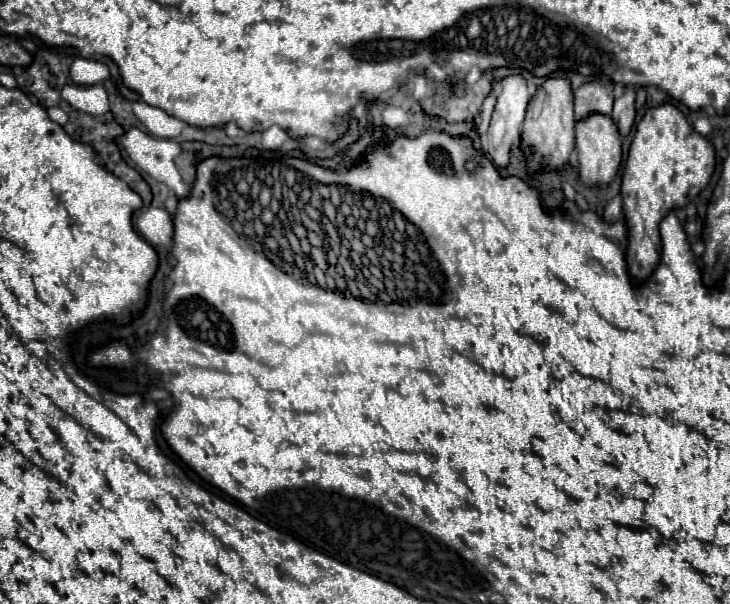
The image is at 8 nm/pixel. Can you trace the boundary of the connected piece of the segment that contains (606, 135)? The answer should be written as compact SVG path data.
M595 113L579 119L575 123L575 143L579 151L579 177L583 183L593 185L593 183L609 183L621 163L621 133L611 119L611 115Z

